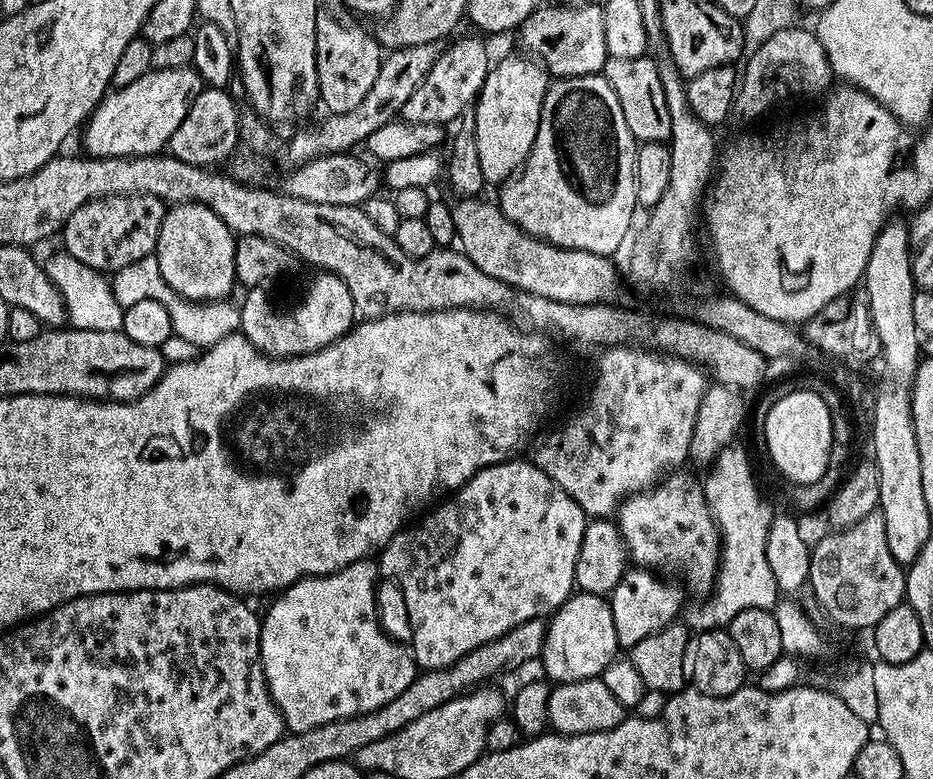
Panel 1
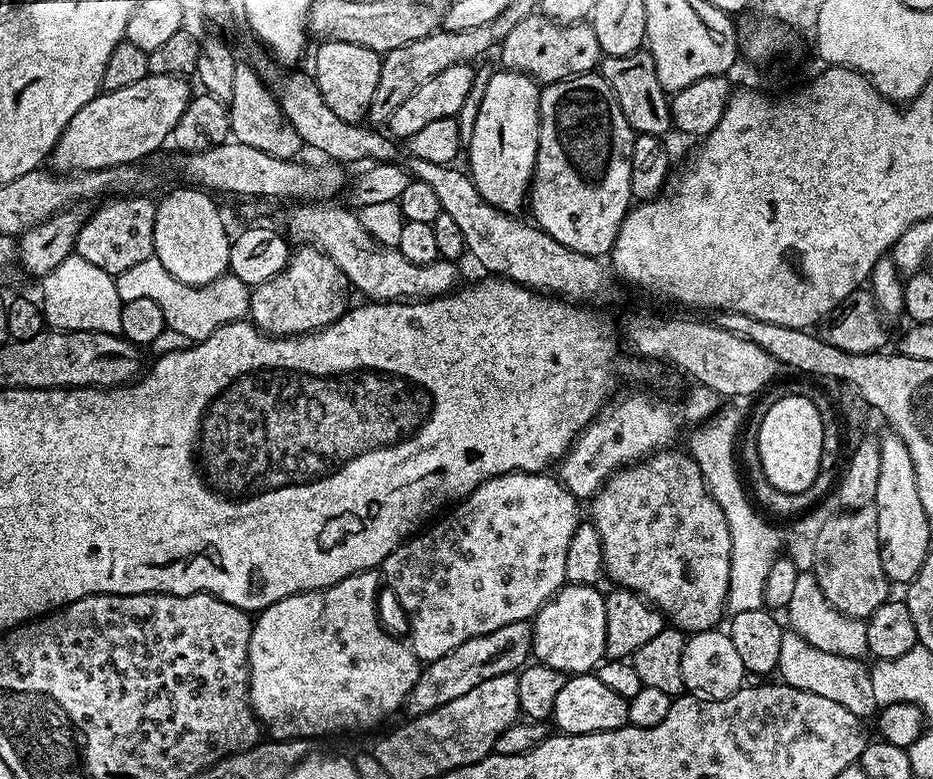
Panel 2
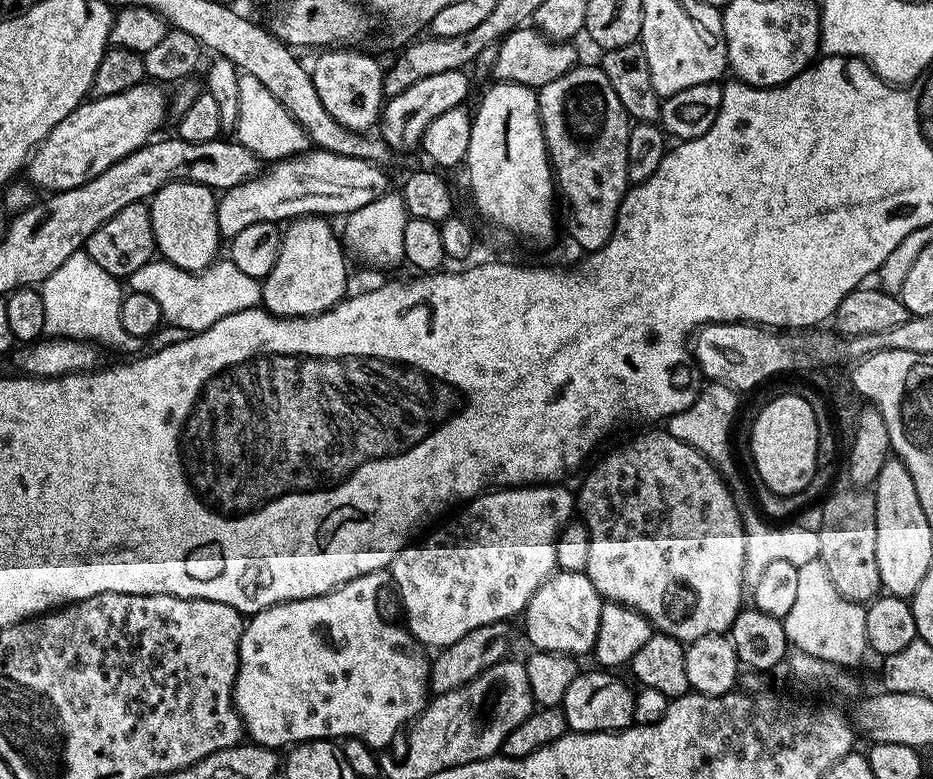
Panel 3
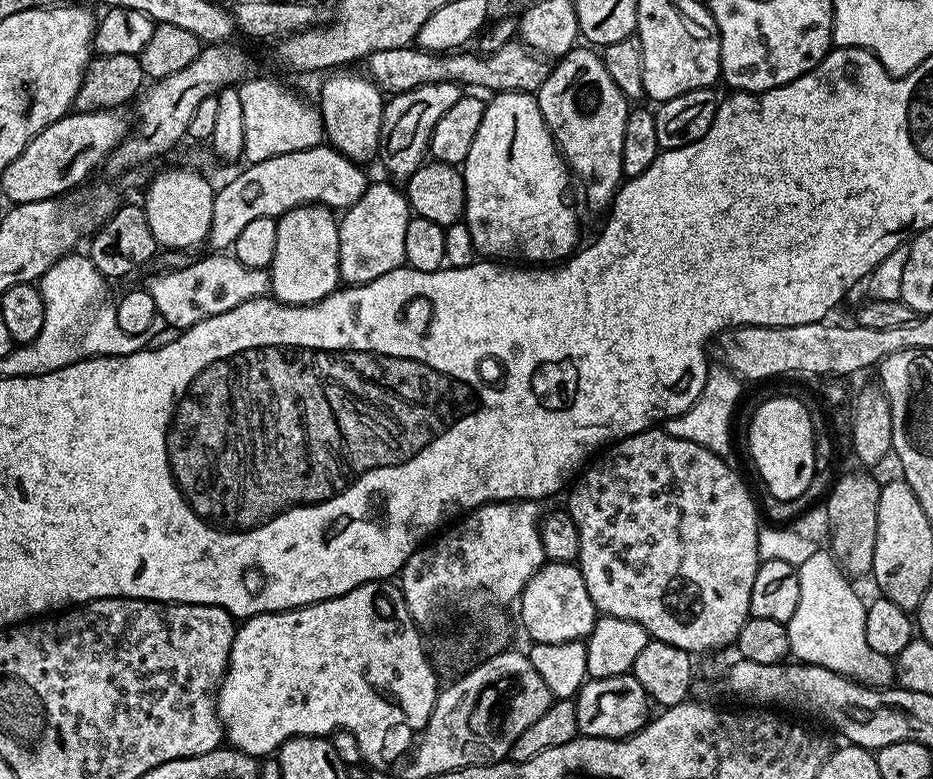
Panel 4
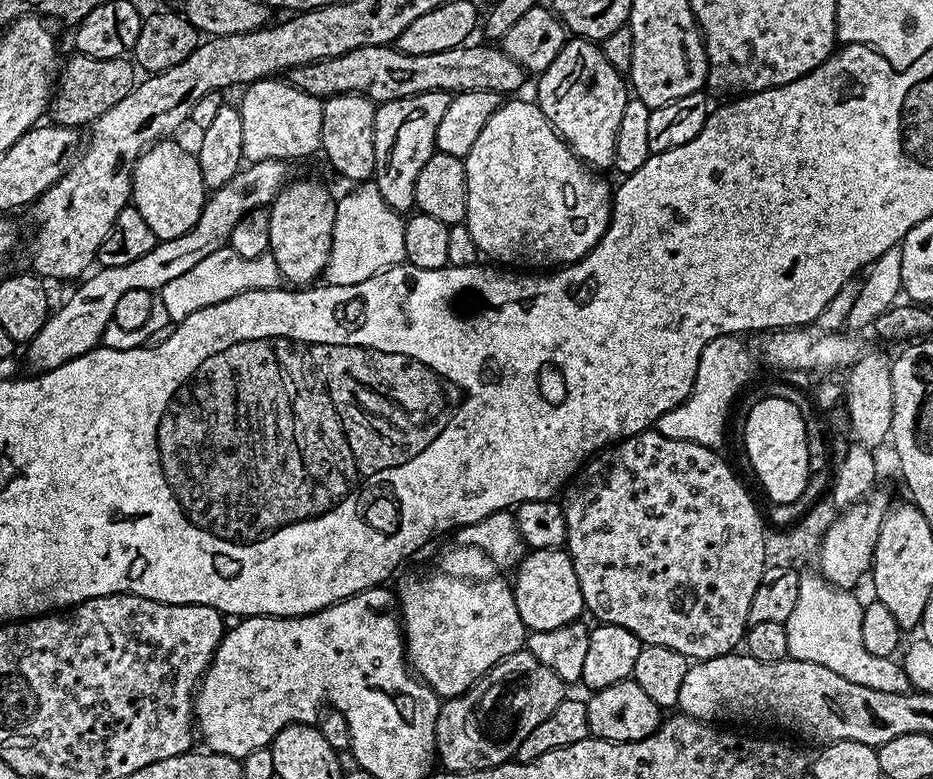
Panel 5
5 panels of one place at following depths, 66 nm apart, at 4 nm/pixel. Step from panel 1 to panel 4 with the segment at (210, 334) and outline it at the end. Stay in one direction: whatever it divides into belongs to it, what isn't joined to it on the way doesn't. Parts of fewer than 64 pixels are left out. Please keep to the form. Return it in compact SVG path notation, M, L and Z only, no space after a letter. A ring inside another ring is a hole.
M231 254L218 255L222 256L204 256L193 264L185 263L183 267L172 268L147 281L150 298L154 298L157 313L165 319L169 329L189 328L206 318L226 314L226 310L234 310L234 306L242 302L269 295L270 276L265 269L242 266Z

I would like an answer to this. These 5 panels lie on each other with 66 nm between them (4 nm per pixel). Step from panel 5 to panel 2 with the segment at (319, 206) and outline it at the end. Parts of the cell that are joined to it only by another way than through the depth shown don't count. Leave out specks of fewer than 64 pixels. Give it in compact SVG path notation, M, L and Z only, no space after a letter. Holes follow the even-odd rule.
M300 246L297 249L297 252L295 249L289 255L288 265L277 276L255 285L251 289L252 297L248 307L251 323L255 324L261 332L270 336L287 338L289 336L303 336L305 332L317 332L318 329L335 322L350 308L350 303L348 304L350 285L335 262L315 246Z

